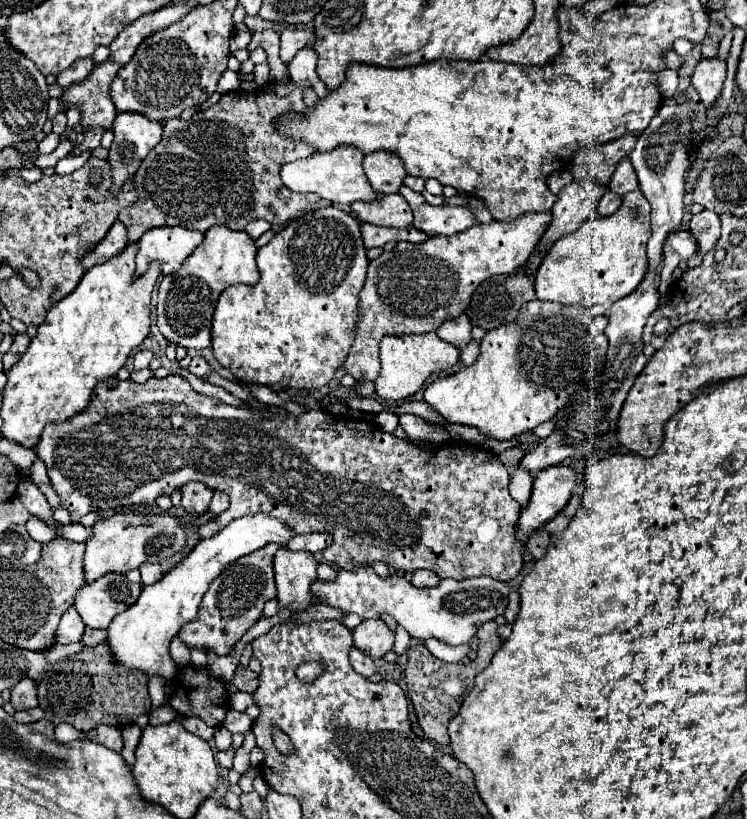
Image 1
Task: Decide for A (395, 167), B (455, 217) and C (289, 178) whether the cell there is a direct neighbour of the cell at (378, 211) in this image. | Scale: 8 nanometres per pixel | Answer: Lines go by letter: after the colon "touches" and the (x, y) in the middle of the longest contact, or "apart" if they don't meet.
A: touches (388, 193)
B: touches (409, 206)
C: touches (364, 200)

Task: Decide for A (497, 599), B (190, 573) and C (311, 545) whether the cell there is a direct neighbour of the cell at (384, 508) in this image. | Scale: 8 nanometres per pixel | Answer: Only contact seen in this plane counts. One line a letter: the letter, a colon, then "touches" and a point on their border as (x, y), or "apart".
A: touches (473, 577)
B: touches (252, 514)
C: touches (318, 531)

